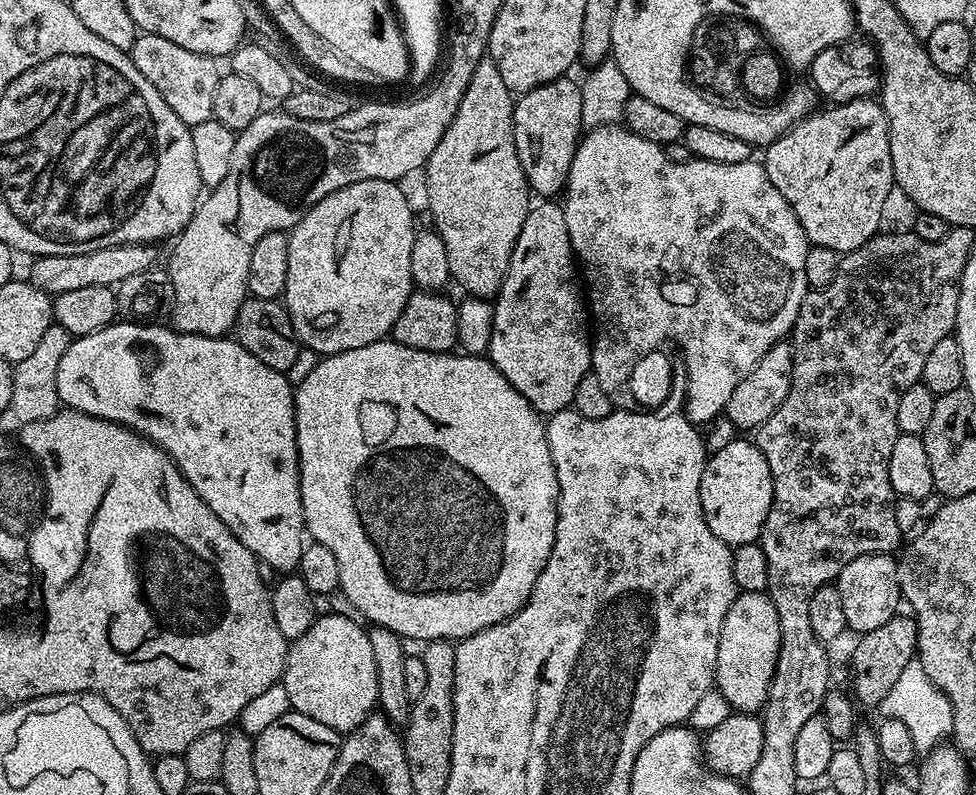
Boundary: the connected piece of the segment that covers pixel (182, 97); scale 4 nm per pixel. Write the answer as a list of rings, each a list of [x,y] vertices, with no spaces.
[[[149,32],[137,35],[130,55],[142,78],[146,78],[146,82],[150,82],[150,86],[162,94],[166,106],[170,106],[170,110],[174,110],[174,114],[178,114],[184,124],[191,126],[213,119],[214,90],[218,90],[222,75],[222,69],[216,65],[219,63],[213,57],[194,54],[194,50],[186,50],[170,42],[170,38]]]

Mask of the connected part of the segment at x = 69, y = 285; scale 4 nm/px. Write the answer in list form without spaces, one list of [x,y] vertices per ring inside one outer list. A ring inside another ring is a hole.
[[[123,244],[108,246],[106,250],[94,250],[90,254],[38,256],[31,261],[32,269],[26,276],[34,286],[53,298],[58,294],[66,294],[66,290],[79,290],[85,286],[112,288],[126,278],[134,278],[134,274],[153,271],[157,267],[156,250],[150,244]]]

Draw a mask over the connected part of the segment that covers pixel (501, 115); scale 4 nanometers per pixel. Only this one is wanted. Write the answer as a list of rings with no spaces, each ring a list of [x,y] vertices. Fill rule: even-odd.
[[[485,58],[474,66],[474,74],[470,77],[470,86],[466,86],[466,94],[462,94],[462,102],[458,106],[456,116],[450,122],[446,134],[442,134],[442,142],[434,146],[434,154],[430,154],[426,167],[423,169],[424,188],[428,191],[428,208],[432,211],[432,220],[435,231],[441,236],[442,242],[446,246],[446,258],[449,259],[449,270],[451,279],[456,280],[465,288],[467,295],[472,298],[492,298],[500,291],[502,282],[506,278],[506,270],[510,266],[510,254],[514,250],[514,242],[518,234],[522,234],[522,222],[526,222],[526,214],[530,207],[530,189],[528,179],[518,162],[518,150],[514,146],[514,134],[512,133],[512,106],[514,103],[514,94],[502,82],[502,73],[498,71],[498,66],[494,66],[491,58]]]

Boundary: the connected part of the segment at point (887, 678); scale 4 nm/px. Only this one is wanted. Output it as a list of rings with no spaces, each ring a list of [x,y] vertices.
[[[897,614],[886,626],[870,630],[859,637],[852,652],[852,688],[850,695],[861,709],[875,709],[890,694],[890,686],[898,682],[898,674],[914,659],[916,652],[916,622],[911,615]]]

